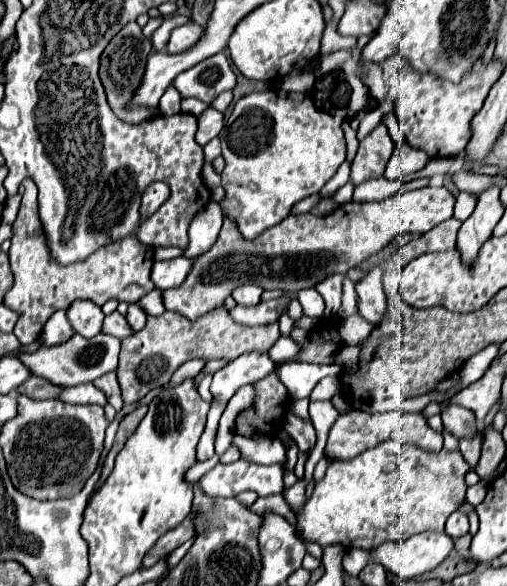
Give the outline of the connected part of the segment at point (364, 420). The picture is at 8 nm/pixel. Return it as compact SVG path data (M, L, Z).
M352 411L346 415L340 415L338 421L332 425L326 445L326 455L332 459L352 459L358 453L374 447L376 443L382 443L386 439L402 439L402 443L416 443L424 449L442 449L442 435L438 431L432 431L426 425L426 419L420 413L364 413L364 411Z

